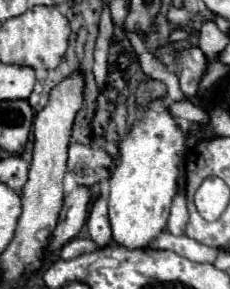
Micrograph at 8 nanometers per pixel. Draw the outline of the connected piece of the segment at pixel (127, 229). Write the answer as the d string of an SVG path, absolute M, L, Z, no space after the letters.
M162 100L150 102L144 116L120 142L120 160L110 176L108 218L112 240L128 250L146 248L164 230L168 208L176 194L176 178L185 168L186 134L168 114Z

